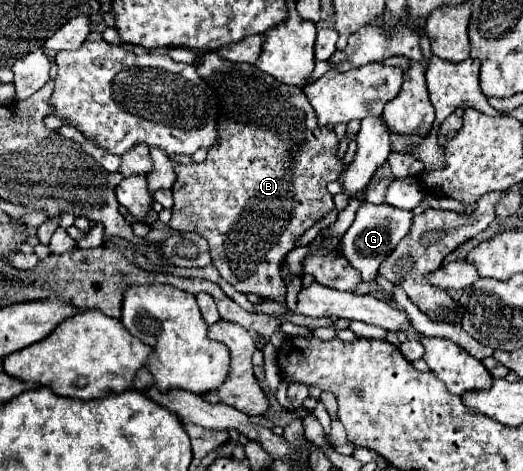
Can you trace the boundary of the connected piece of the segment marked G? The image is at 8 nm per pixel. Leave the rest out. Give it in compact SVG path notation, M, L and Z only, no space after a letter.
M363 202L357 210L357 216L355 216L351 228L341 238L337 250L341 250L341 254L345 254L349 264L361 272L361 278L365 282L371 282L377 276L379 264L395 250L397 242L401 238L405 238L405 234L411 228L411 222L413 222L413 212L409 212L409 210L397 210L389 204L375 206L375 204Z

